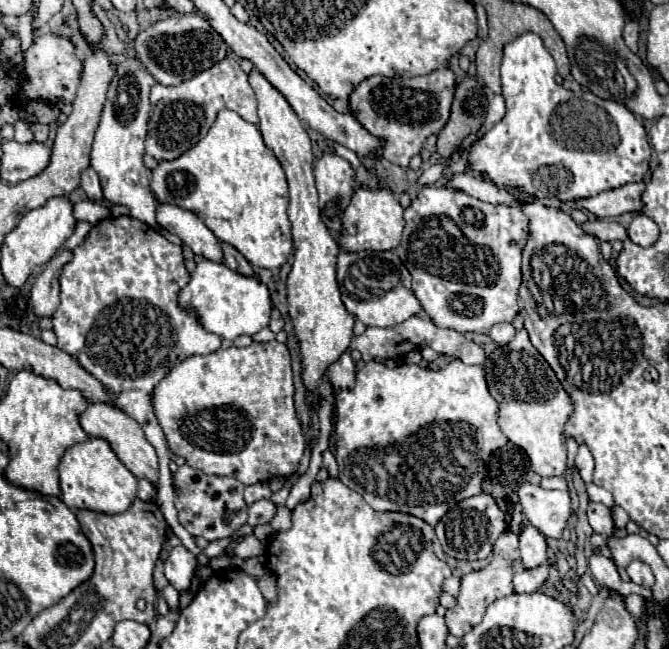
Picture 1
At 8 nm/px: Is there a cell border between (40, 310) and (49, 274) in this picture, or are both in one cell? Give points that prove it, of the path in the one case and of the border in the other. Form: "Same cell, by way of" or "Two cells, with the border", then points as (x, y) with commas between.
Same cell, by way of (42, 291)

